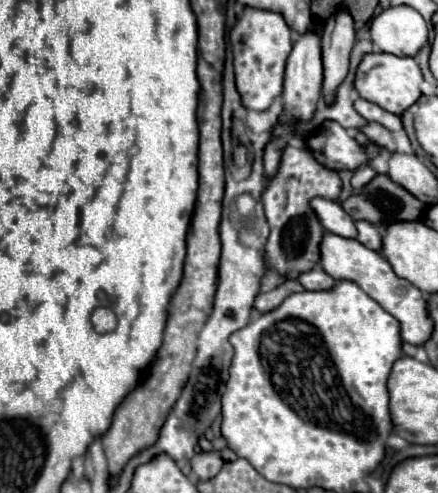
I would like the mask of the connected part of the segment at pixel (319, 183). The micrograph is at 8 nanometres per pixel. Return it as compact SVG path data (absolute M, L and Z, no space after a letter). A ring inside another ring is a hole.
M287 145L281 151L277 175L267 179L263 189L265 217L271 227L271 235L265 245L267 263L271 263L279 273L287 275L289 279L295 279L299 273L313 269L313 265L319 261L319 241L323 235L323 227L313 209L309 207L309 199L325 197L335 201L339 193L341 193L341 179L335 171L325 169L321 163L317 163L307 149Z

